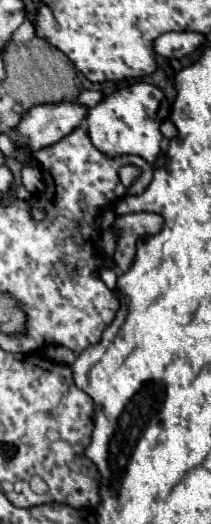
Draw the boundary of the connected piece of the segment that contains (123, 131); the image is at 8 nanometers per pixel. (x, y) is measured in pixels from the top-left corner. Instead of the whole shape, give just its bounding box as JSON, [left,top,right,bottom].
[88,82,170,162]

